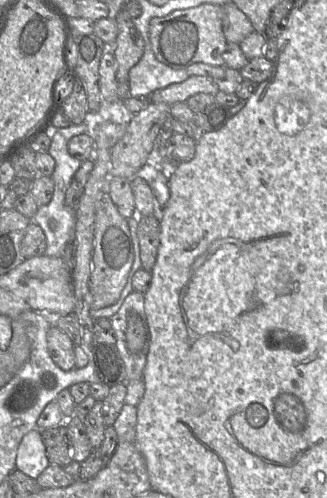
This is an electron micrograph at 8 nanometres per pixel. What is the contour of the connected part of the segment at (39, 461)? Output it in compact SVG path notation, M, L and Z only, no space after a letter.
M31 430L23 436L19 443L15 462L16 469L37 479L49 464L40 430Z

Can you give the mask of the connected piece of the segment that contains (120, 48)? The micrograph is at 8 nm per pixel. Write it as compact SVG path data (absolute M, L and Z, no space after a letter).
M121 9L116 15L117 37L112 46L108 46L117 62L116 82L118 98L131 97L129 91L129 71L138 63L144 52L144 41L133 23L133 18Z

